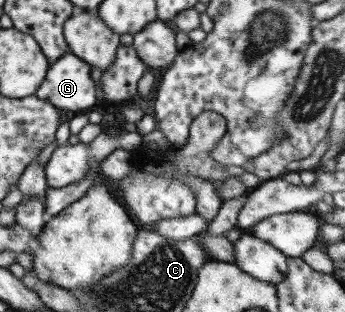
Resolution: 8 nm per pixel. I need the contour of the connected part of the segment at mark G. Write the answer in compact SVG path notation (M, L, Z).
M63 54L48 66L47 75L34 95L57 109L78 113L92 107L95 85L89 77L90 65L73 54Z

